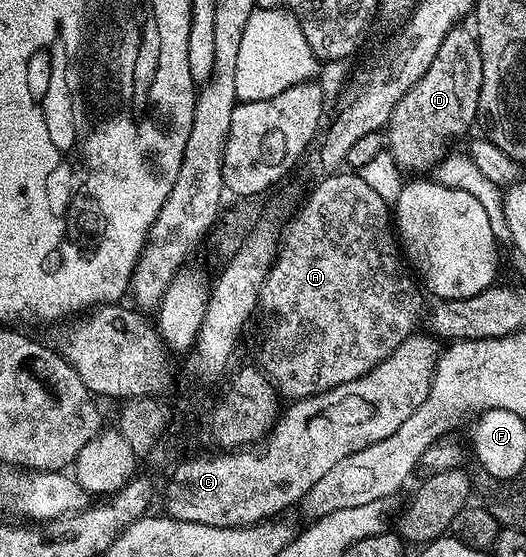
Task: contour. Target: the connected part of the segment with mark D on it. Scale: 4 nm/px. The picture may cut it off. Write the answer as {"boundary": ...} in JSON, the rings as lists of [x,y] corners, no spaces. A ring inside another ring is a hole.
{"boundary":[[[458,24],[451,28],[451,32],[447,32],[447,36],[443,36],[443,44],[439,44],[439,52],[435,56],[435,60],[431,60],[431,65],[427,67],[427,72],[423,72],[423,77],[419,79],[419,84],[415,84],[415,88],[411,88],[411,92],[407,92],[407,96],[403,96],[403,100],[399,100],[399,104],[395,104],[395,112],[391,112],[391,120],[387,127],[387,154],[390,154],[392,165],[400,166],[402,171],[409,170],[413,176],[421,176],[426,172],[424,170],[432,171],[434,167],[446,157],[447,149],[445,150],[445,141],[448,138],[461,138],[468,132],[472,126],[478,121],[477,109],[479,108],[479,92],[483,84],[483,64],[479,56],[479,48],[477,47],[477,40],[474,31],[468,25]]]}

